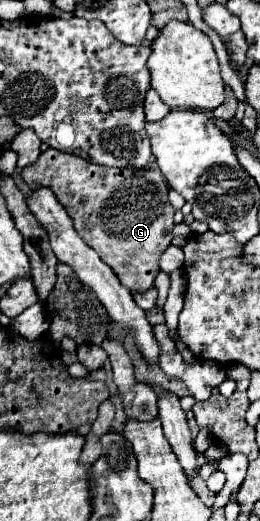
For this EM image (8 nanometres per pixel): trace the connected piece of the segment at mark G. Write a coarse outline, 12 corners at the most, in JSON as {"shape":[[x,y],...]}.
{"shape":[[47,148],[21,178],[49,188],[129,290],[171,244],[159,170]]}

